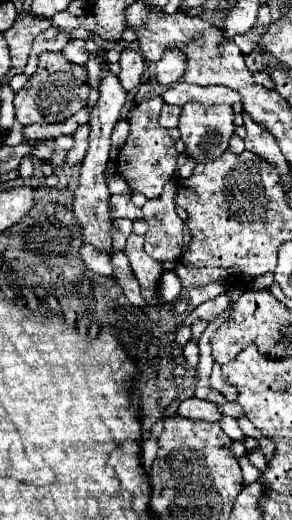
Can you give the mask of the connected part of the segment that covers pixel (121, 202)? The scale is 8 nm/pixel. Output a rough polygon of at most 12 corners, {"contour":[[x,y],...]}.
{"contour":[[131,191],[111,197],[115,219],[143,218],[133,204]]}

